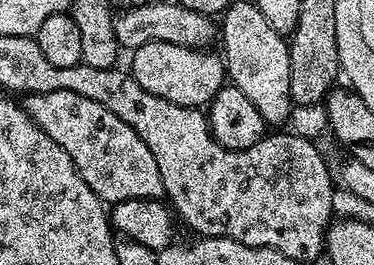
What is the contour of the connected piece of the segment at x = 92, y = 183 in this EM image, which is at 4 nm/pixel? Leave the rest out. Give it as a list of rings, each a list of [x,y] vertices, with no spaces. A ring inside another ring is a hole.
[[[63,89],[32,93],[25,101],[26,114],[66,152],[84,183],[88,183],[88,187],[103,202],[127,201],[133,197],[166,197],[152,151],[148,151],[144,139],[140,139],[128,123],[112,115],[112,111],[92,99],[84,99],[84,95]]]

